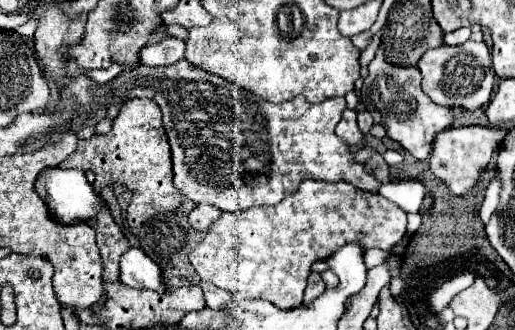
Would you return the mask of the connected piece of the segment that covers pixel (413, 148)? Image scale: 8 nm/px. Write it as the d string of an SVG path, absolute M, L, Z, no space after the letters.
M380 46L374 60L368 66L368 76L364 78L364 86L360 92L360 98L366 106L366 110L372 114L376 124L382 124L386 128L386 134L402 144L414 158L424 160L432 152L432 142L438 132L452 128L454 114L452 108L434 104L430 96L422 92L420 86L420 72L418 68L400 68L386 60L384 48Z

